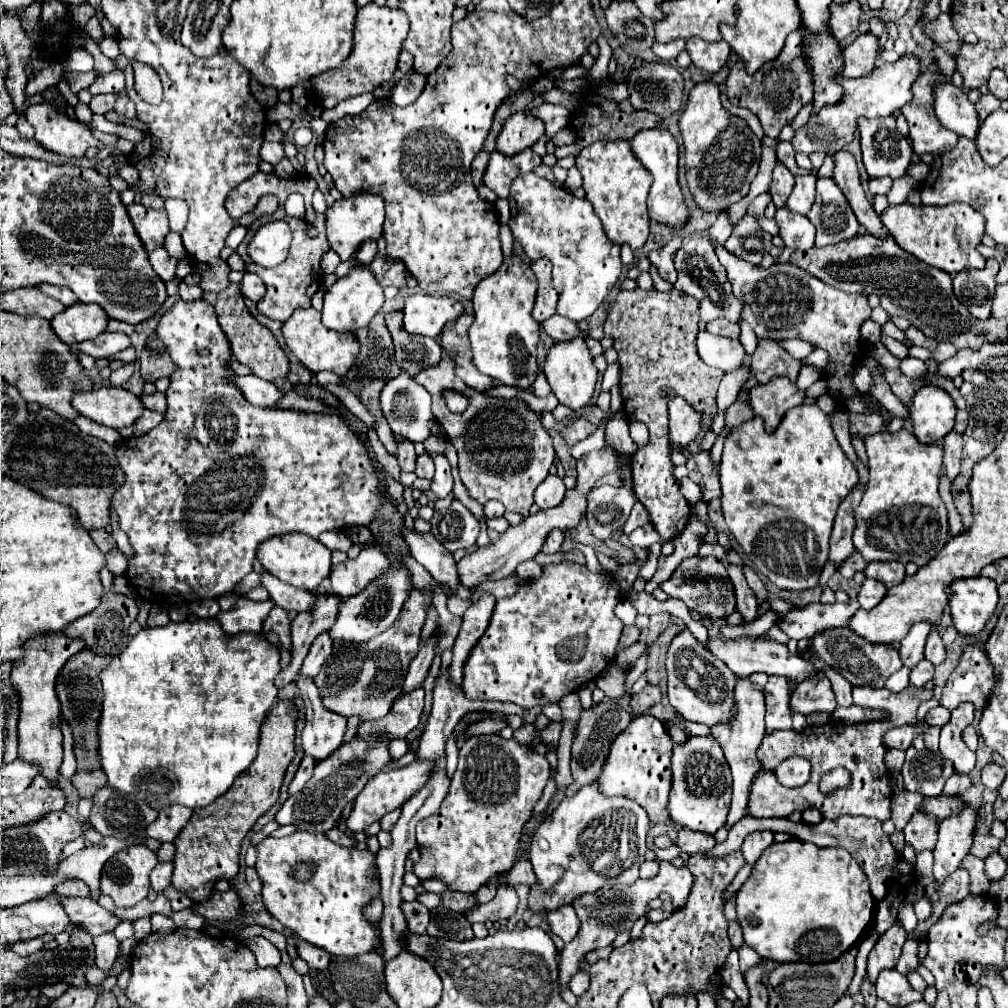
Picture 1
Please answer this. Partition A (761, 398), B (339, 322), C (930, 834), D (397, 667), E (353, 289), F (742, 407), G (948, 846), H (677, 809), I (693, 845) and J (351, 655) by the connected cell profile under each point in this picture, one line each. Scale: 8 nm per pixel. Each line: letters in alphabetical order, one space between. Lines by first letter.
A
B E
C
D J
F
G
H
I

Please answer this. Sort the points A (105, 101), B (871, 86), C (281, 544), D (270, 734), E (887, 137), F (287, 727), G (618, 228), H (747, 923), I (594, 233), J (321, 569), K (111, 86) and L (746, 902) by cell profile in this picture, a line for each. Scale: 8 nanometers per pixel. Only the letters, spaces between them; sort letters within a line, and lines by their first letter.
A
B
C J
D F
E
G
H L
I
K

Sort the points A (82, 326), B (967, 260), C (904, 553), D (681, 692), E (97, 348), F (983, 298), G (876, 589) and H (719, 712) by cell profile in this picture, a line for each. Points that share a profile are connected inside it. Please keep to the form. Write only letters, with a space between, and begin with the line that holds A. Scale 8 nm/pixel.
A
B
C
D H
E
F
G

